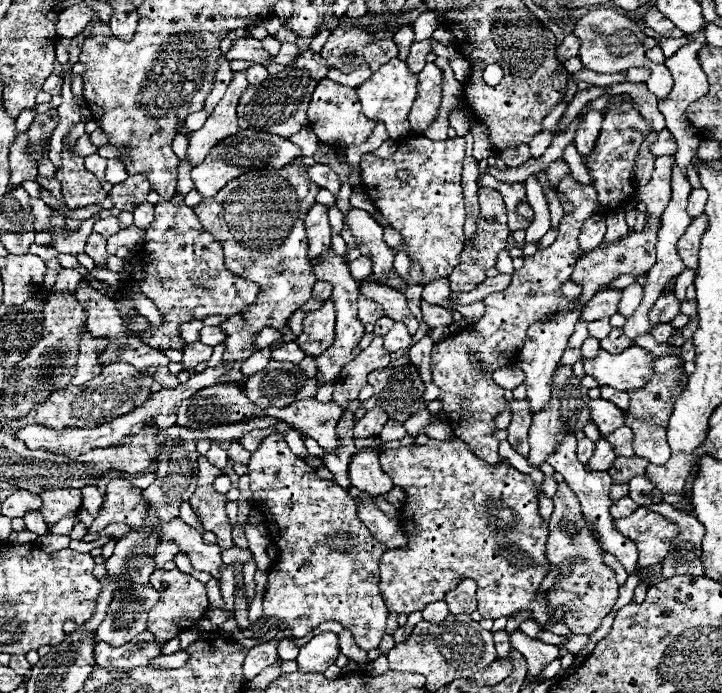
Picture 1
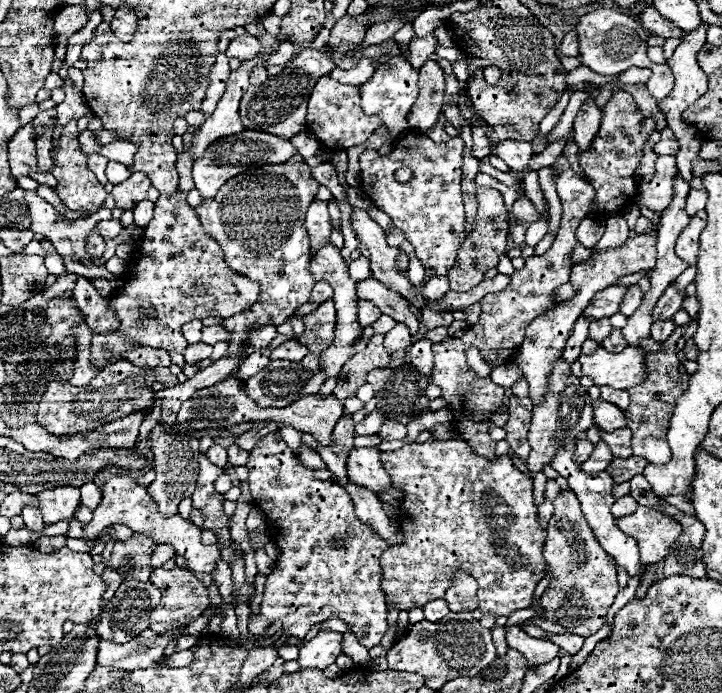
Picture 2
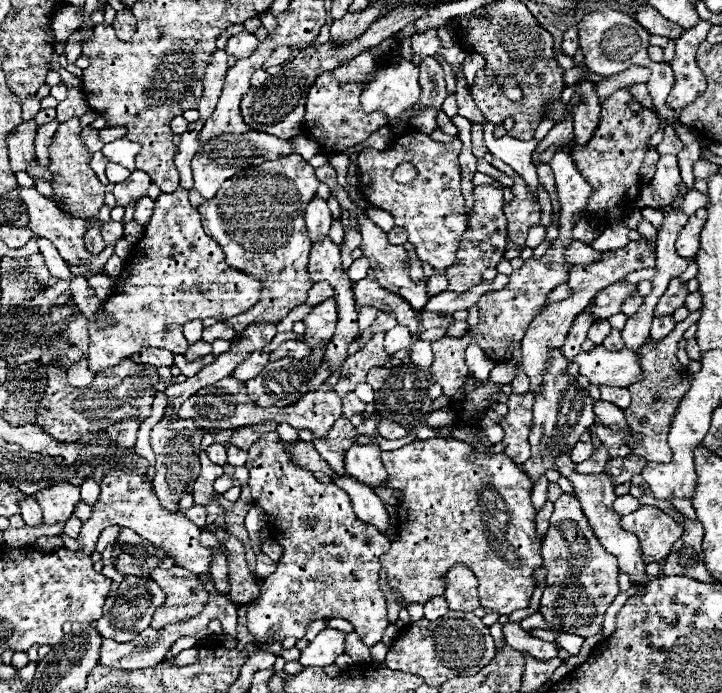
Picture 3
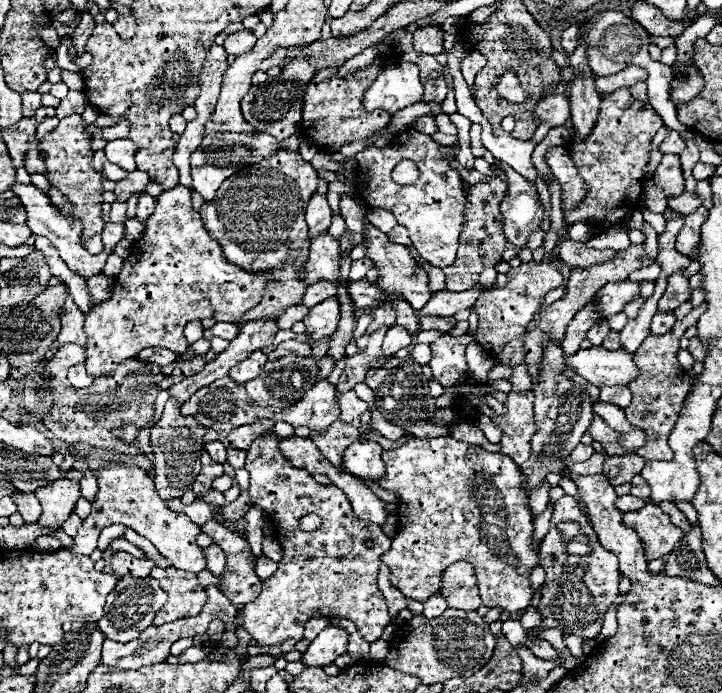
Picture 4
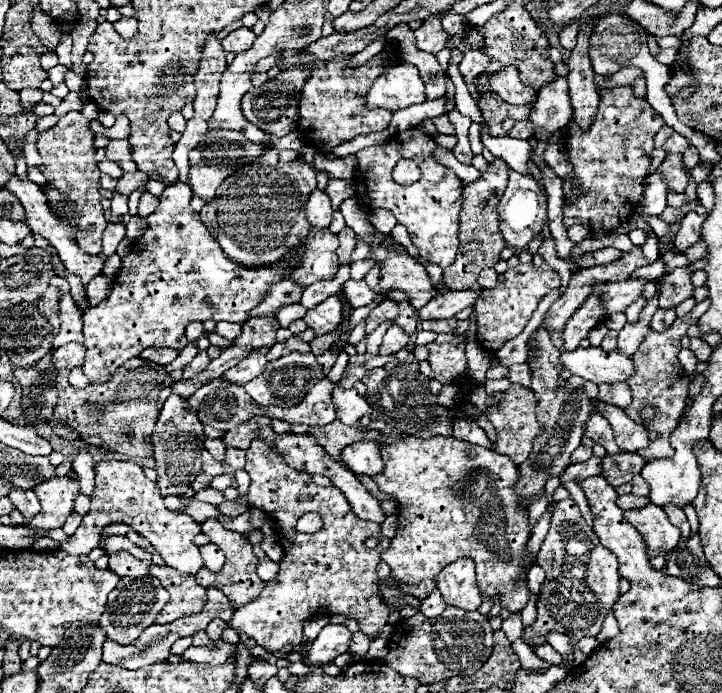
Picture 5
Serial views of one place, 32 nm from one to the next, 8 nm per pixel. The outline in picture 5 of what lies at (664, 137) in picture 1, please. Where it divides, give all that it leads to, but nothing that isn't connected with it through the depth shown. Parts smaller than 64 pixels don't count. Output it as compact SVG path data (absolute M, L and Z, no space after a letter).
M676 132L664 144L664 150L670 152L670 154L680 154L680 152L686 152L688 148L690 148L690 140L680 136L680 134L676 134Z

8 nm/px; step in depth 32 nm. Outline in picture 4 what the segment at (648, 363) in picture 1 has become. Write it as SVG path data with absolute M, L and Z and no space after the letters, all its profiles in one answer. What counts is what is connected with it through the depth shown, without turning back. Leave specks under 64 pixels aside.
M594 346L588 350L578 350L570 356L564 356L566 366L576 374L584 376L588 382L600 384L628 384L628 380L636 378L636 364L632 354L624 350L604 350L602 346Z

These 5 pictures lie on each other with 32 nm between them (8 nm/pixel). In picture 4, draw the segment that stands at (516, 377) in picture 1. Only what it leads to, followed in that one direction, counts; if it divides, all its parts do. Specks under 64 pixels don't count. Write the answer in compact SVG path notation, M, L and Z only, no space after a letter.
M496 364L488 372L488 380L510 380L510 376L512 376L512 370L510 366L504 366L504 364Z

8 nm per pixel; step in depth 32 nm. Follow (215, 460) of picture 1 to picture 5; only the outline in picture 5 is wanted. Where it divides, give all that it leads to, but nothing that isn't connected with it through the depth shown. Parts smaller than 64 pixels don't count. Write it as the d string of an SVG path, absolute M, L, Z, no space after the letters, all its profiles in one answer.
M206 438L204 440L204 448L216 458L216 460L224 460L224 450L226 450L226 446L224 446L224 440L222 438Z

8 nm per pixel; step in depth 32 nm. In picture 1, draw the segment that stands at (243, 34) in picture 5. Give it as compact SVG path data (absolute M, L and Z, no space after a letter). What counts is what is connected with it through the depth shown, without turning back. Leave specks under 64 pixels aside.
M252 36L238 38L224 56L228 60L248 60L248 62L258 62L258 64L266 62L266 66L270 64L270 54L262 48L260 40L256 40Z

